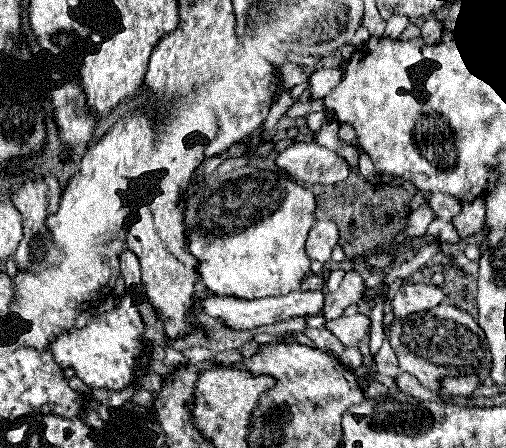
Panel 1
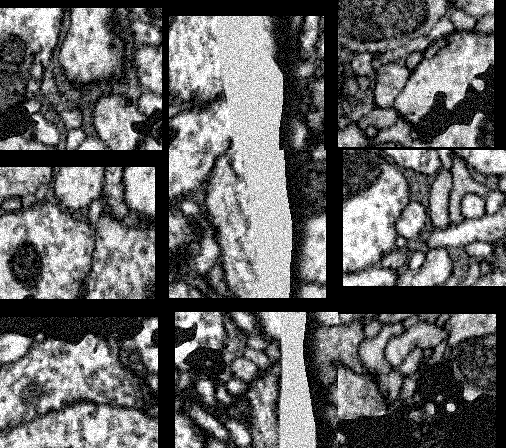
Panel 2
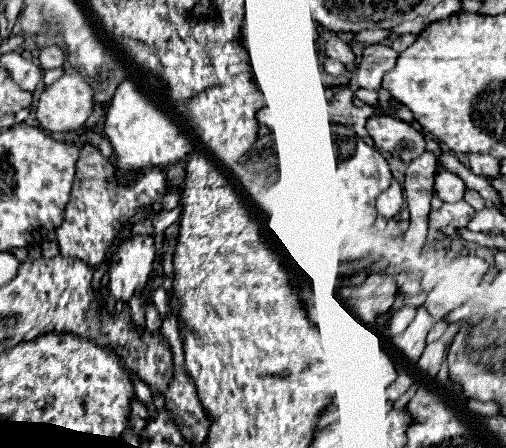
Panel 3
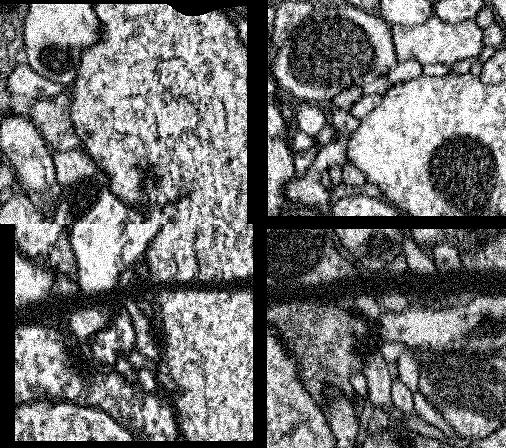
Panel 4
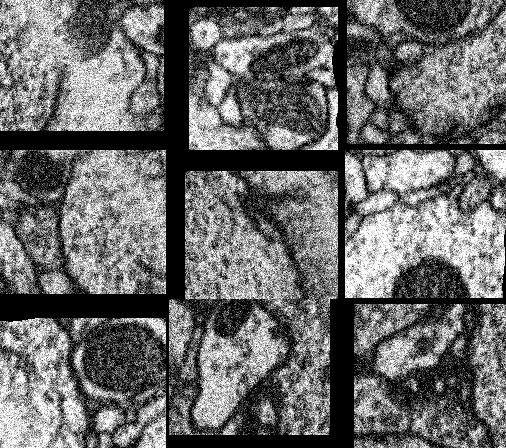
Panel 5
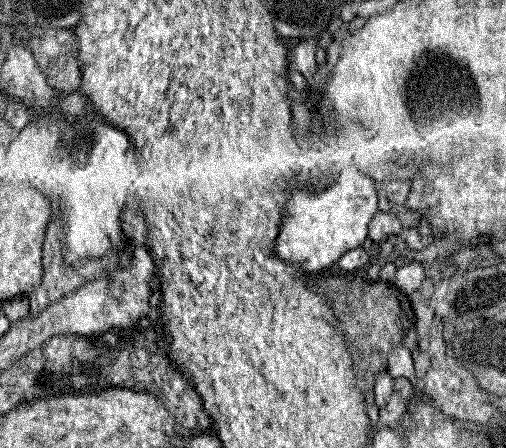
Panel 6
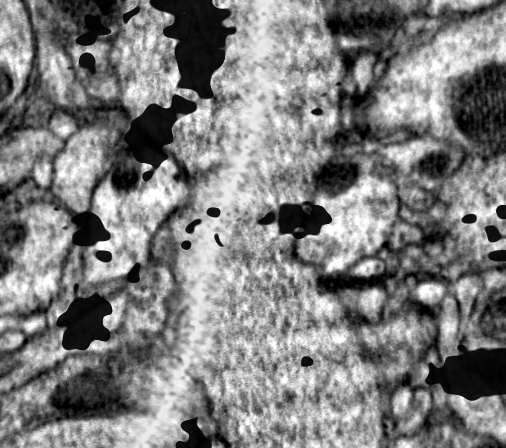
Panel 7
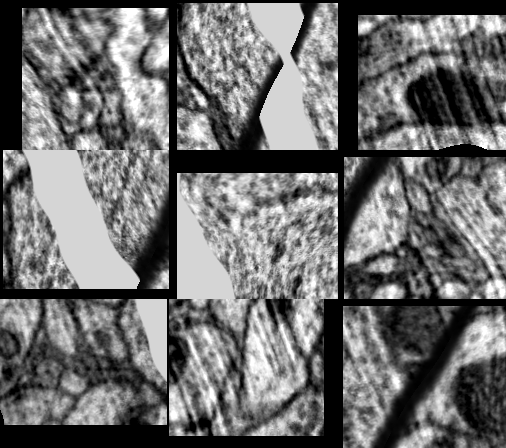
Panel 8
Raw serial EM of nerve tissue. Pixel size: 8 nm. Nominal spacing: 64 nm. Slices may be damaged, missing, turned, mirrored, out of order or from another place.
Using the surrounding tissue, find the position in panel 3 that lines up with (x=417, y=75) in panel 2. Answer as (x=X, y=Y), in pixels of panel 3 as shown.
(x=411, y=55)

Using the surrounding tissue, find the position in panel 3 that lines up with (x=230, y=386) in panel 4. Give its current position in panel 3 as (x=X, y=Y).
(x=234, y=321)

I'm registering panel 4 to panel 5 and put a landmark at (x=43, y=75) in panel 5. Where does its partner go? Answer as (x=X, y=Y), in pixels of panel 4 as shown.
(x=248, y=258)

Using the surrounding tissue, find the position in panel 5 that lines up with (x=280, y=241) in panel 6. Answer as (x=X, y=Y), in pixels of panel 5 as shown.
(x=55, y=119)

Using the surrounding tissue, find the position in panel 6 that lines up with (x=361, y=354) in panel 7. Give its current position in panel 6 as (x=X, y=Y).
(x=346, y=345)

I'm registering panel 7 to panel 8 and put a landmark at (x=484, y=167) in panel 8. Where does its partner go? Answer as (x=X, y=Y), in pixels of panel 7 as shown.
(x=486, y=156)

